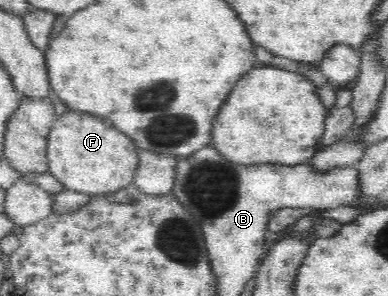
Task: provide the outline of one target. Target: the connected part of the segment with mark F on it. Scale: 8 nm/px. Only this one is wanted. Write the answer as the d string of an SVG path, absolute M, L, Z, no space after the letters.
M66 111L51 123L47 135L49 172L67 190L100 196L116 192L133 182L138 167L138 148L124 133L120 133L108 119L82 111Z

